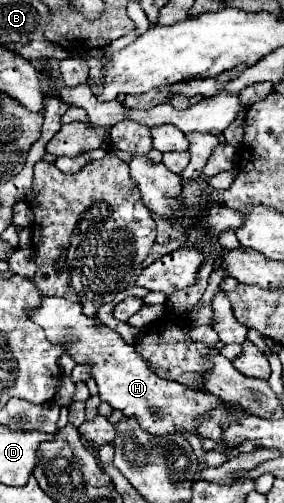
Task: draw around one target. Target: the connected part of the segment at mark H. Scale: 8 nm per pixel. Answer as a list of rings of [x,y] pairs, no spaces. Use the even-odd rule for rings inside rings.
[[[44,297],[40,307],[32,313],[32,321],[36,321],[54,343],[70,343],[68,353],[76,363],[92,365],[92,377],[98,385],[100,399],[110,403],[114,409],[120,409],[124,415],[134,415],[140,421],[142,429],[148,429],[154,435],[178,433],[178,429],[186,429],[194,433],[194,417],[212,411],[212,407],[220,405],[216,395],[206,391],[192,391],[182,383],[164,381],[154,371],[148,369],[146,361],[136,353],[134,345],[126,343],[118,333],[108,327],[96,329],[96,319],[88,319],[82,313],[80,303],[72,303],[60,297]],[[66,329],[72,329],[72,335]],[[150,407],[156,409],[160,419],[152,419]]]

